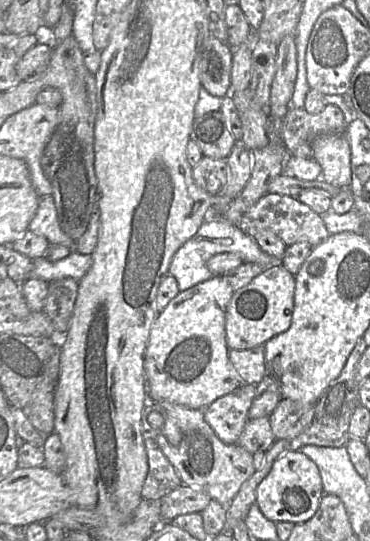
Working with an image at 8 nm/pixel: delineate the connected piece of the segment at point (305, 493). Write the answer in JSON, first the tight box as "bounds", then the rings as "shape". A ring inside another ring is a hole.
{"bounds":[256,451,323,523],"shape":[[[289,451],[278,457],[256,490],[256,504],[270,521],[304,523],[313,517],[323,496],[322,479],[316,464],[298,451]]]}

